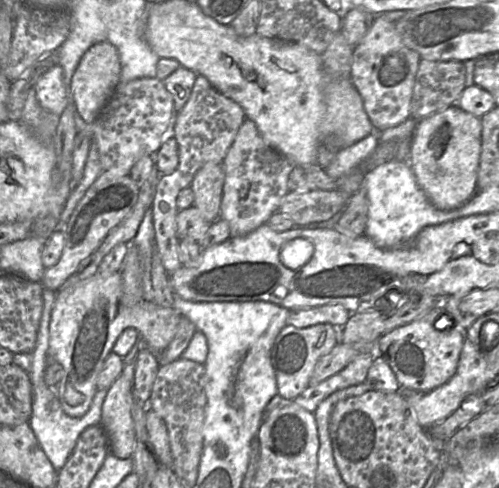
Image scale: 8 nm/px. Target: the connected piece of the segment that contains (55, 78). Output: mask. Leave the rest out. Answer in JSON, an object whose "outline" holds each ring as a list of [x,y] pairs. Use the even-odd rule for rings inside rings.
{"outline":[[[60,64],[42,75],[35,84],[35,89],[38,102],[51,113],[60,115],[68,104],[64,70]]]}

